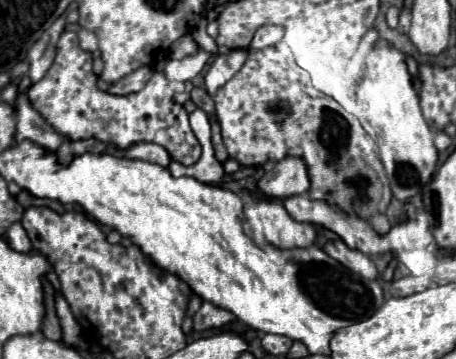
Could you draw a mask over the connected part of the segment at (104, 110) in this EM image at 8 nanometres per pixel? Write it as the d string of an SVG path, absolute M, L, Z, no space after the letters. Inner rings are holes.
M65 31L61 35L51 69L37 85L27 89L27 95L45 121L71 141L95 137L103 143L115 145L117 149L149 141L163 145L169 155L183 165L193 165L201 155L201 145L189 127L187 113L173 101L173 87L165 75L155 71L141 91L123 97L99 91L97 75L93 73L93 57L89 51L79 47L77 33L73 31Z

